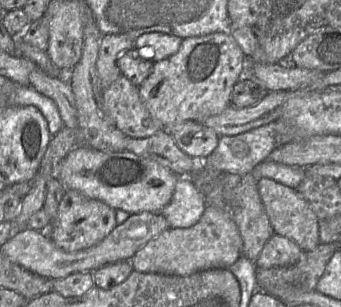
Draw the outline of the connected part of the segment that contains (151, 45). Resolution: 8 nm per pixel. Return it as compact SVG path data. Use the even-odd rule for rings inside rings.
M151 32L134 40L133 49L142 60L155 63L177 53L182 41L183 39L173 35Z

